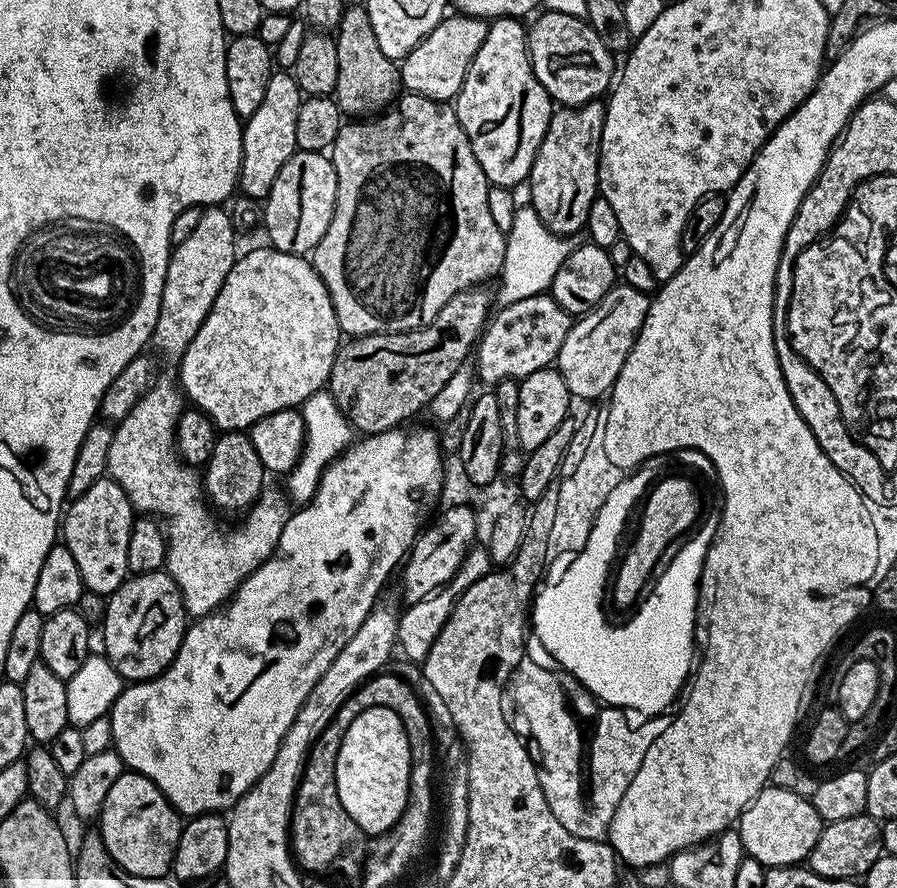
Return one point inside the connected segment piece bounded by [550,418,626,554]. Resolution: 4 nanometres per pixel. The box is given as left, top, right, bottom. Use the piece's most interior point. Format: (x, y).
(581, 495)

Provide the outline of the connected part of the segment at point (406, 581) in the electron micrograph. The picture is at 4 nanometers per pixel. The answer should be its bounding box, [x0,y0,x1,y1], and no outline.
[400,504,477,605]

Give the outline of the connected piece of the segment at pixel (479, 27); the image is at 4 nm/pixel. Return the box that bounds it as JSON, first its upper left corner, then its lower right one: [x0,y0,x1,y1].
[399,15,489,102]

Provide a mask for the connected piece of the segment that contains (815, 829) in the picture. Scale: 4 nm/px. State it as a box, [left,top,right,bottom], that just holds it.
[738,786,825,869]

